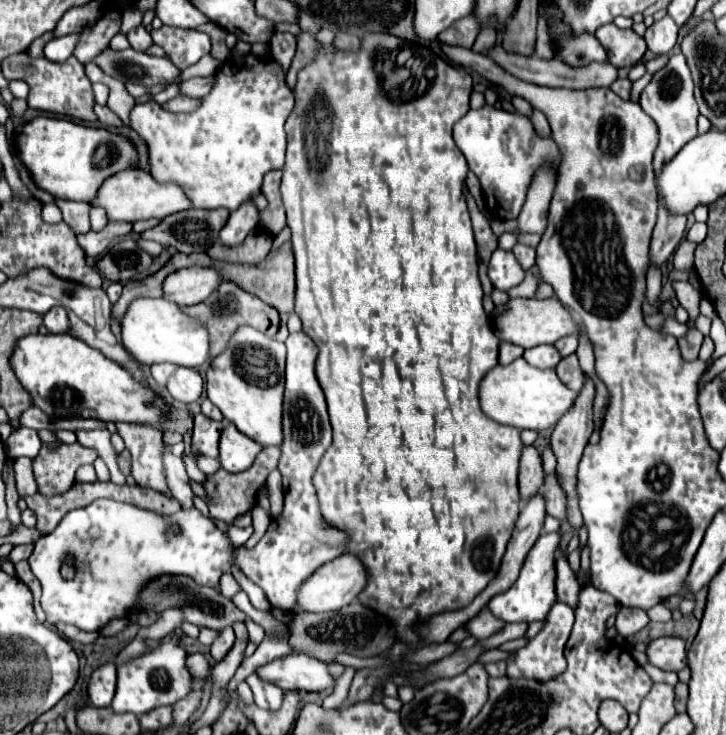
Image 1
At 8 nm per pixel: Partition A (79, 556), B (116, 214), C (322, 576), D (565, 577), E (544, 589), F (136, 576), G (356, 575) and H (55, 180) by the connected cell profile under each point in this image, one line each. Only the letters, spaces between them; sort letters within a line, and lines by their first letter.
A F
B
C G
D
E
H

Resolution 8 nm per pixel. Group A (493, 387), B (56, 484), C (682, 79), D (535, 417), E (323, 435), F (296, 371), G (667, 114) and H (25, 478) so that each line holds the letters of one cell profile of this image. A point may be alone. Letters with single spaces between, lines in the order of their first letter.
A D
B
C G
E F
H

